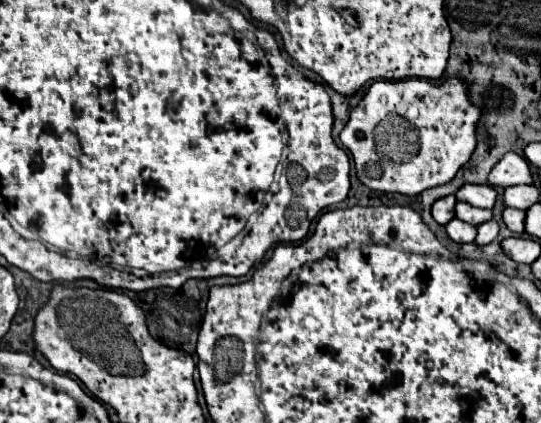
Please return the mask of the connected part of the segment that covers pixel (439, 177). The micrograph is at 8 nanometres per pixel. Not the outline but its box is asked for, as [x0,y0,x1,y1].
[339,77,481,195]

